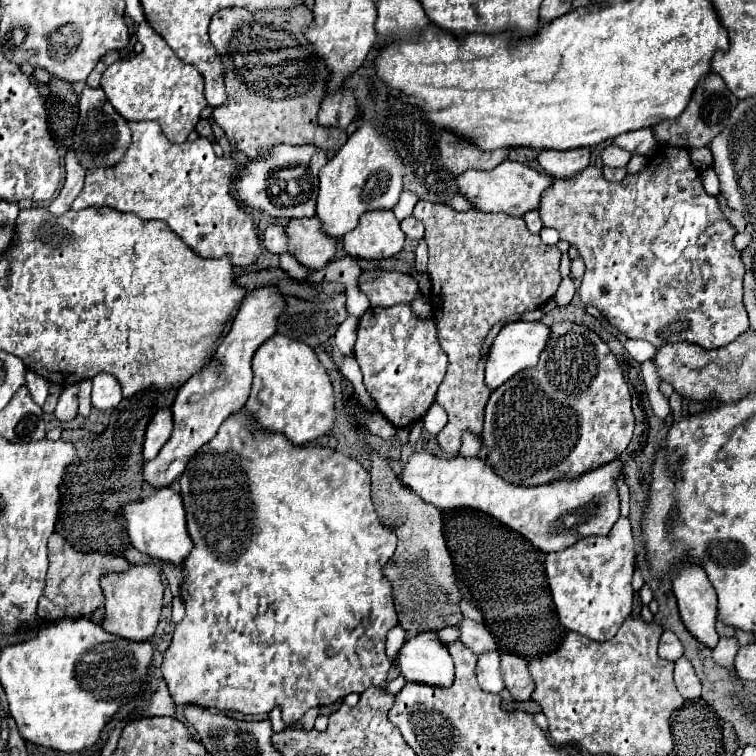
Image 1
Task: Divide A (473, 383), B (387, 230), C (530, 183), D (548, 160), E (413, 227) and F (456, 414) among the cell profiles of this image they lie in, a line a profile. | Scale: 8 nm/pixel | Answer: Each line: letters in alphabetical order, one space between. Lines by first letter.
A F
B
C
D
E

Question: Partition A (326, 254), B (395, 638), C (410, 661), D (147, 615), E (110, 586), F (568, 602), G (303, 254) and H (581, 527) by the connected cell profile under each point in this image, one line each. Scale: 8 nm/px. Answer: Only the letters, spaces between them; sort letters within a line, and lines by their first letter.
A G
B
C
D E
F
H

